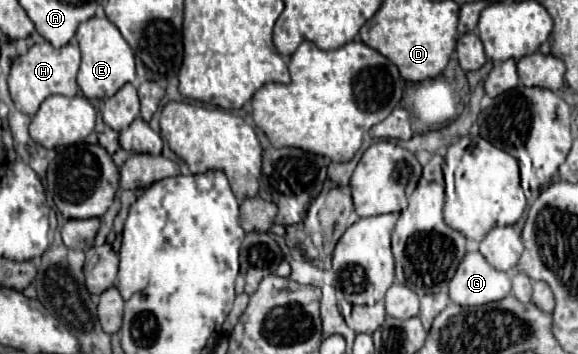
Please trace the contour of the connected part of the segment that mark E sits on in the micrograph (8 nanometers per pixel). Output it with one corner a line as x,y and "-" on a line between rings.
89,18
87,22
79,24
77,40
81,48
81,66
77,74
77,84
85,98
109,98
127,82
135,82
135,56
125,38
121,36
119,28
111,24
107,18

